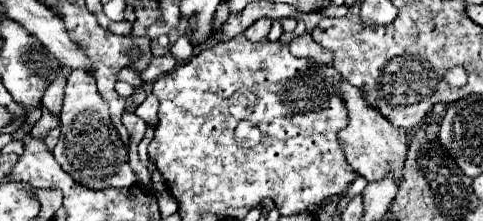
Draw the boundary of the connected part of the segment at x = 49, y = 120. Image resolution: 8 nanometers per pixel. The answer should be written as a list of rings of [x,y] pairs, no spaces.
[[[43,110],[43,116],[41,116],[41,120],[35,124],[35,134],[41,134],[43,138],[47,136],[47,132],[53,128],[53,126],[59,126],[59,118],[55,116],[55,114],[51,114],[49,110]]]

